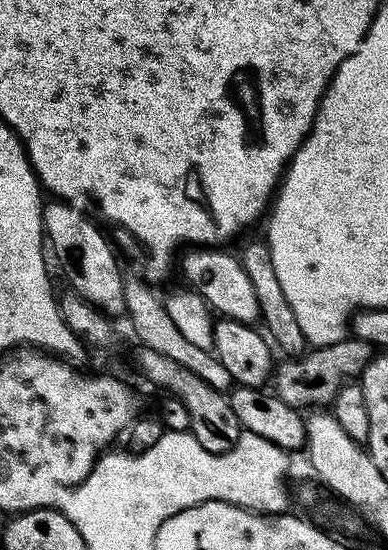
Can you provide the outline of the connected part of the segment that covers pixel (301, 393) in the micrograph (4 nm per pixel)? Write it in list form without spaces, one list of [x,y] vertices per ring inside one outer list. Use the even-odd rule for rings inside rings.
[[[353,336],[342,338],[336,344],[311,349],[301,357],[287,357],[279,366],[277,363],[273,371],[272,392],[277,398],[284,400],[284,404],[295,408],[303,408],[302,406],[308,406],[307,408],[329,407],[342,387],[361,375],[362,369],[370,363],[371,357],[370,343]]]

